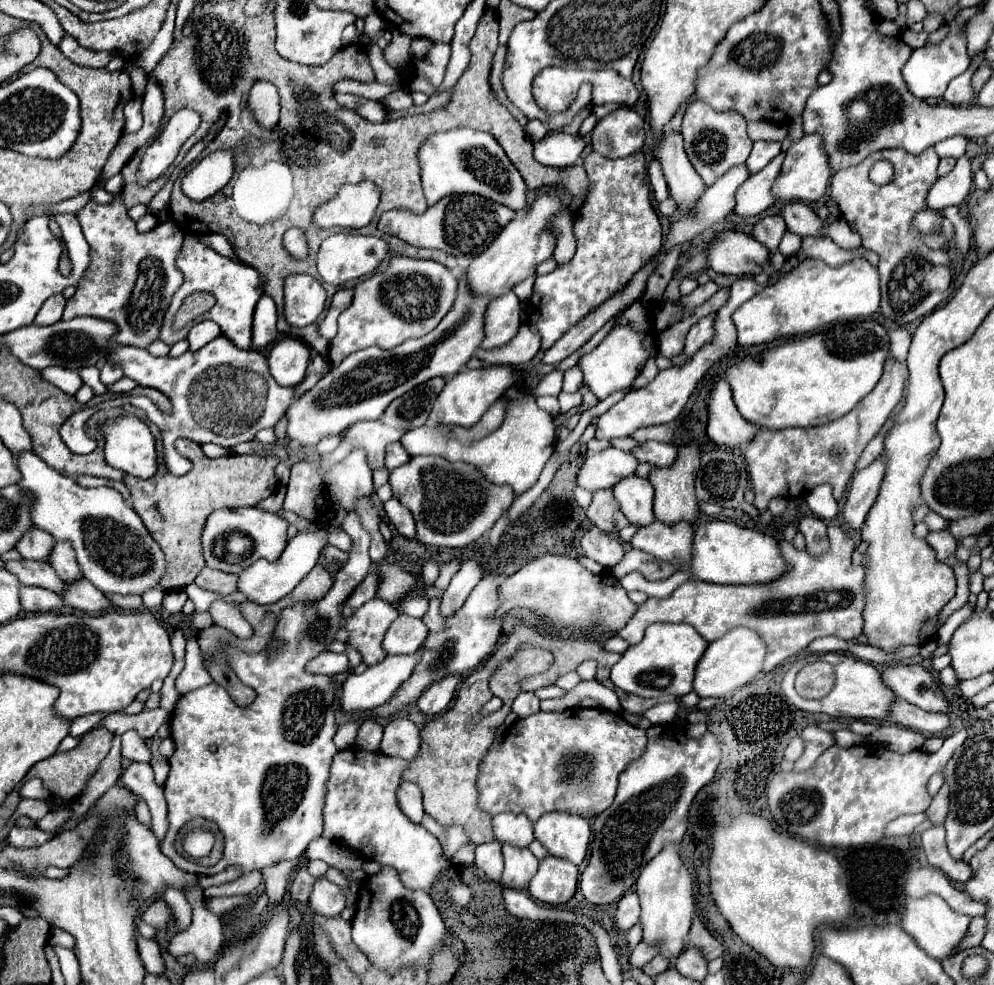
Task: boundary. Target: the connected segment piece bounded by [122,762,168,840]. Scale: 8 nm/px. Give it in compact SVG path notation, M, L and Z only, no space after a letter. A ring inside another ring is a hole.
M132 762L122 774L122 782L128 790L132 790L134 794L142 796L148 802L150 814L152 814L152 832L156 834L158 840L162 840L168 830L166 800L164 800L162 788L158 788L154 782L152 766L142 762Z

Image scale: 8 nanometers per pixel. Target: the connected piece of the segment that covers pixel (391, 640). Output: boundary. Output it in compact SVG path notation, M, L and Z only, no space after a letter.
M400 614L398 620L388 628L382 646L388 654L412 654L422 646L426 636L428 628L422 620Z

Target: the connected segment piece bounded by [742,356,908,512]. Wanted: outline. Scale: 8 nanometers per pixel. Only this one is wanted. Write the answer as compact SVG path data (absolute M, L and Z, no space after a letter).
M888 356L884 362L884 374L872 394L860 400L856 408L852 408L842 418L836 418L816 428L786 428L784 432L760 432L746 446L742 446L742 452L750 466L748 472L752 488L756 494L754 506L764 512L768 508L768 500L776 496L800 498L814 486L824 482L834 488L834 498L840 500L852 478L858 456L868 446L868 442L882 430L896 404L902 400L906 378L906 362Z

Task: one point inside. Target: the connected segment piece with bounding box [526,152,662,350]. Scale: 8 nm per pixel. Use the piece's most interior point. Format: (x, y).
(618, 231)

